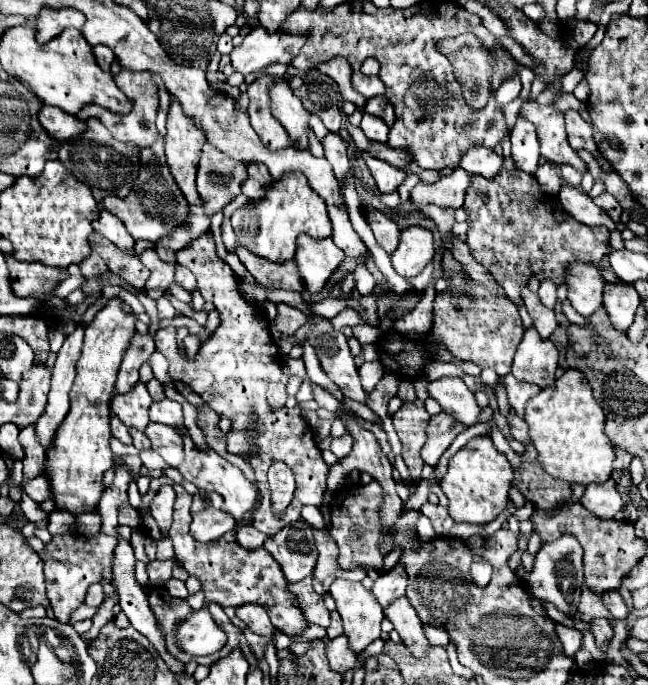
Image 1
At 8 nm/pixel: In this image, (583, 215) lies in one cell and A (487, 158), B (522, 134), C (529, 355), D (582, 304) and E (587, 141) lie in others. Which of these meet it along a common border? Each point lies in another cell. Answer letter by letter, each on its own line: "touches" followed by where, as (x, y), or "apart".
A: apart
B: apart
C: apart
D: apart
E: apart

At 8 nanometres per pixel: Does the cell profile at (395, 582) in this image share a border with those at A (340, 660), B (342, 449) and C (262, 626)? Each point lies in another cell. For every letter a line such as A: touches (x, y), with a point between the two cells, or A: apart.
A: apart
B: apart
C: apart

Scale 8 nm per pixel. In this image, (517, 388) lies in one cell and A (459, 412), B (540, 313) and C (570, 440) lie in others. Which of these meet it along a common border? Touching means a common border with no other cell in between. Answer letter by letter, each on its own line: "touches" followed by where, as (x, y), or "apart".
A: apart
B: apart
C: touches (528, 401)

